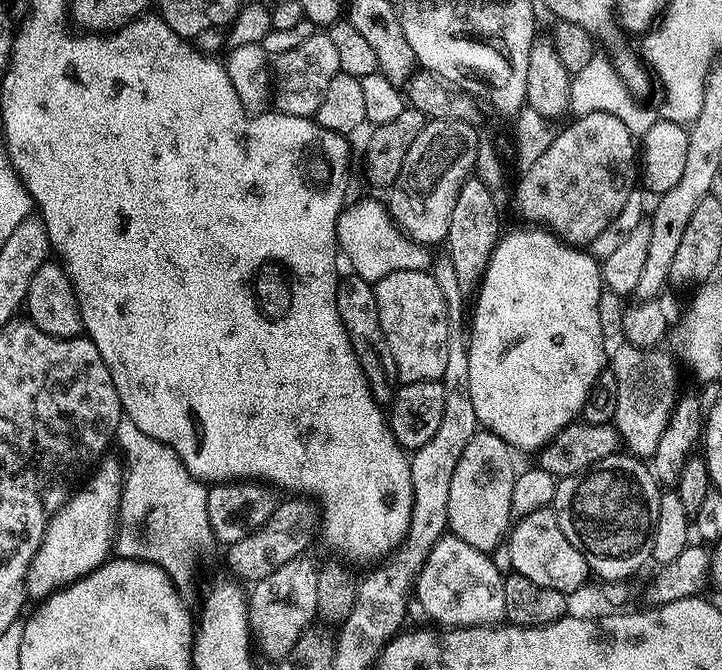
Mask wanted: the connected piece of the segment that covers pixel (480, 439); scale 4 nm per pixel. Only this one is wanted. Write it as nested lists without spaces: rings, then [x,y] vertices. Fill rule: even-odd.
[[[477,430],[463,451],[451,479],[448,528],[451,535],[462,538],[462,542],[474,546],[474,550],[479,552],[495,553],[497,551],[495,548],[505,543],[510,525],[513,523],[512,499],[516,489],[518,467],[516,468],[515,462],[512,461],[512,455],[513,449],[505,440],[498,438],[498,434]]]

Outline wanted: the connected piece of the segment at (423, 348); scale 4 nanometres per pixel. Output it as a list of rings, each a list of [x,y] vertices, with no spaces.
[[[398,270],[375,281],[374,287],[378,298],[378,318],[382,322],[382,334],[386,338],[386,346],[390,346],[390,354],[394,354],[399,383],[441,381],[447,358],[447,306],[435,275],[431,271]]]

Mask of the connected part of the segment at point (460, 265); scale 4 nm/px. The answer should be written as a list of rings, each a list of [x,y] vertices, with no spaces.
[[[472,174],[468,180],[462,182],[462,188],[458,190],[458,198],[454,202],[454,210],[450,213],[450,230],[446,230],[444,244],[448,248],[447,263],[454,266],[454,274],[458,274],[458,286],[468,294],[477,287],[481,277],[484,276],[484,270],[488,265],[488,260],[492,256],[492,250],[496,247],[497,241],[502,235],[500,228],[500,208],[496,205],[496,196],[493,185],[485,182],[479,175]]]

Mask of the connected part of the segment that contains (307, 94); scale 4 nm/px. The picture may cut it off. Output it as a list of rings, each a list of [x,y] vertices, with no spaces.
[[[314,34],[306,38],[302,46],[286,50],[286,54],[275,57],[270,72],[275,111],[291,116],[315,117],[330,82],[339,72],[338,54],[334,50],[334,42],[330,42],[327,34]]]

